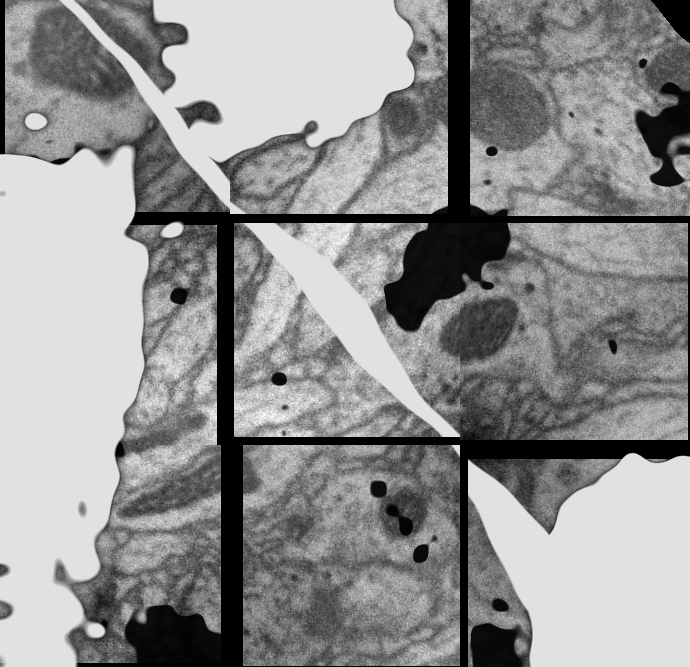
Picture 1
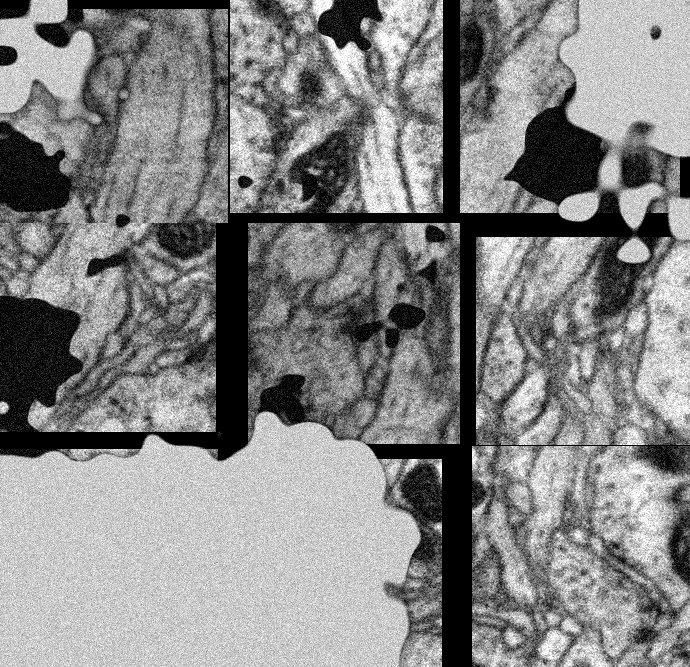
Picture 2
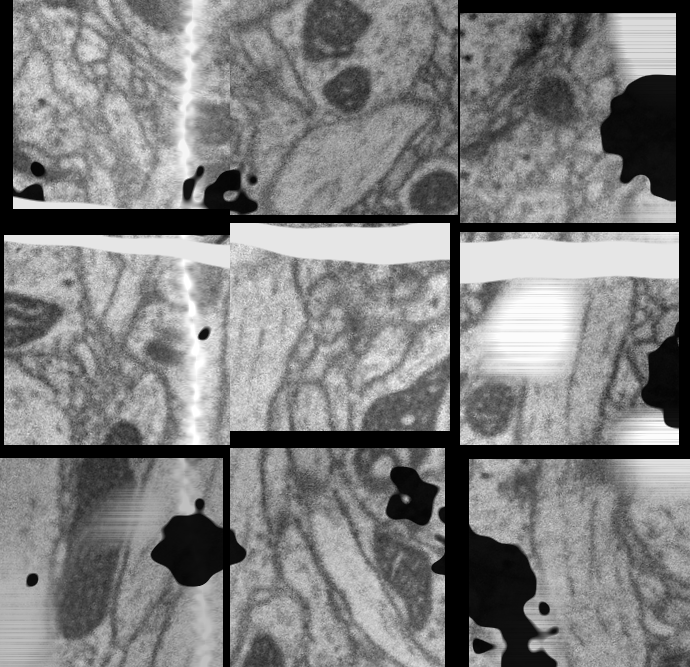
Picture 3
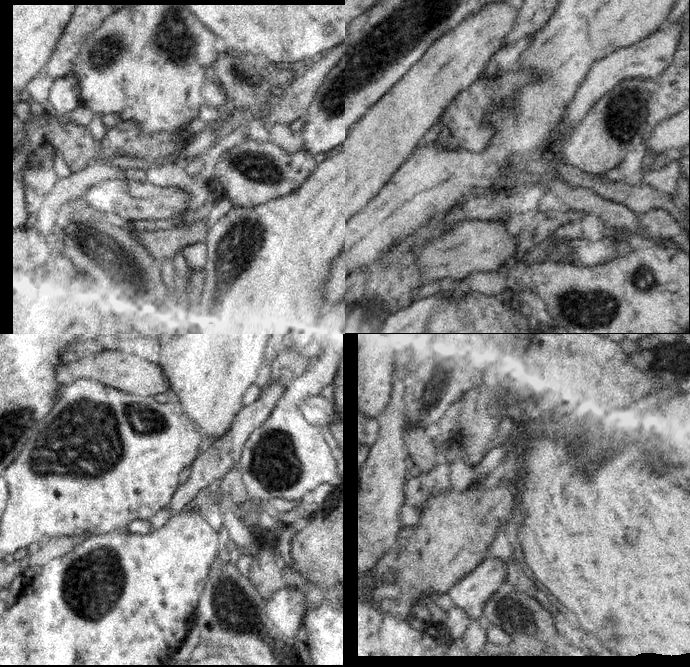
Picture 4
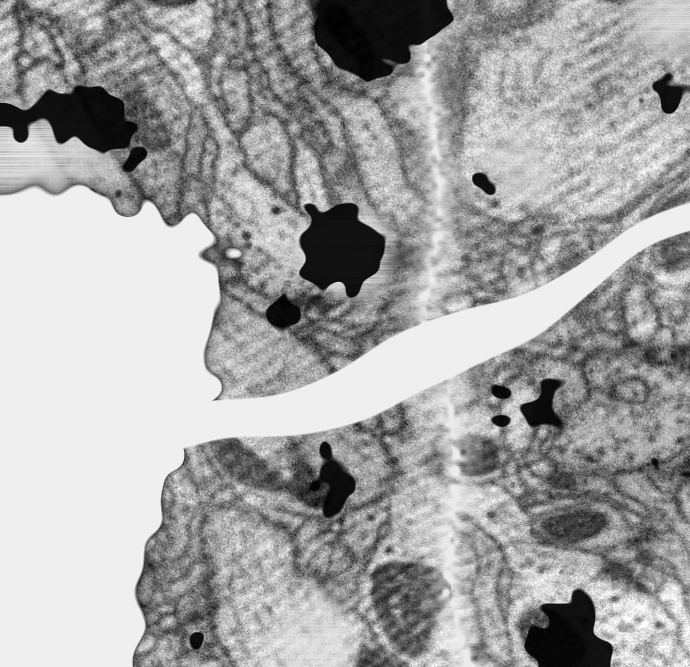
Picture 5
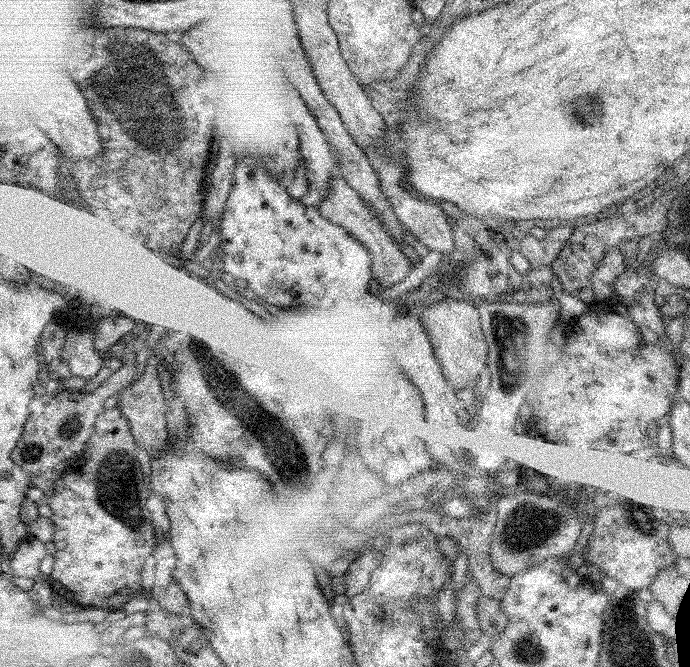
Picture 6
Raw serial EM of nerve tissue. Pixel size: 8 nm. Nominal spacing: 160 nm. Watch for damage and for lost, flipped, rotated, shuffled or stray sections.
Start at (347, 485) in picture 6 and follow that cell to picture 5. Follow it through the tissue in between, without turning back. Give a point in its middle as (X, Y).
(360, 524)

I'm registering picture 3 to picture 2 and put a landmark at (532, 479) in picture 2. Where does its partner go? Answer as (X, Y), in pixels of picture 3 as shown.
(143, 264)

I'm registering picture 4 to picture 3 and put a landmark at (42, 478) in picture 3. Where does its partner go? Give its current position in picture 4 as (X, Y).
(330, 31)

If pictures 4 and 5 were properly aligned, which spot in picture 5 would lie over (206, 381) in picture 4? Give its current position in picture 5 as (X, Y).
(379, 484)

